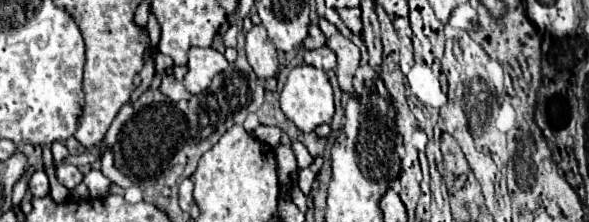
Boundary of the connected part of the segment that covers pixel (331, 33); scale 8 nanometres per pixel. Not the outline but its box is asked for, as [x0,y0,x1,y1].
[318,17,360,93]

